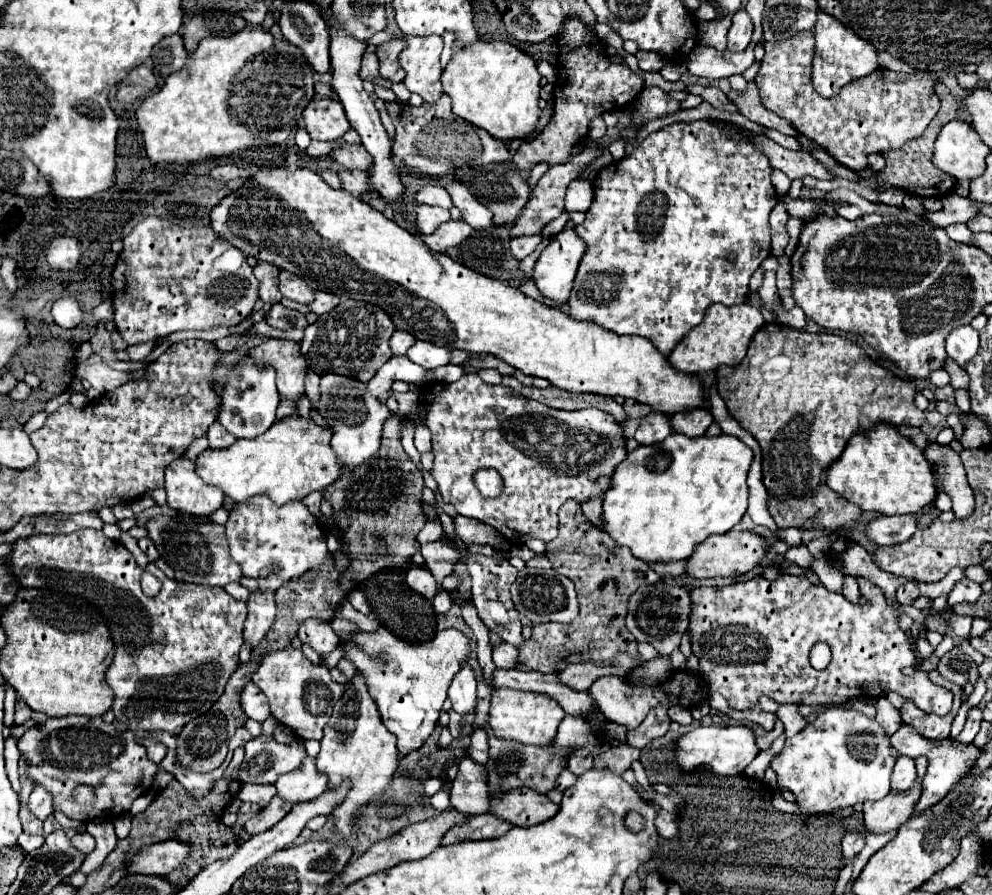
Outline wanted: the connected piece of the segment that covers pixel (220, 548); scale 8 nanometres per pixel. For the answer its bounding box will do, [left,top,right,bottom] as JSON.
[145,516,243,588]

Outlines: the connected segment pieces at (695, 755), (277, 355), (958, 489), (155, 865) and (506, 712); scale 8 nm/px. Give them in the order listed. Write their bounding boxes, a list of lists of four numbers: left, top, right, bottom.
[[677,726,759,776],[249,340,307,404],[923,442,975,518],[127,838,193,876],[489,688,565,746]]

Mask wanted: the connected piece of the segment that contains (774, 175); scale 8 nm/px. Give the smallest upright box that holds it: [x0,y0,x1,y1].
[771,168,791,194]

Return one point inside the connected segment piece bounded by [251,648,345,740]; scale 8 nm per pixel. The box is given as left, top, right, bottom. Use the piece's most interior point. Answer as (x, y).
(301, 695)

